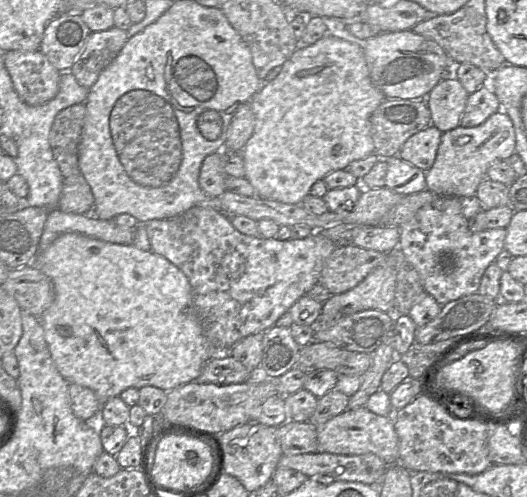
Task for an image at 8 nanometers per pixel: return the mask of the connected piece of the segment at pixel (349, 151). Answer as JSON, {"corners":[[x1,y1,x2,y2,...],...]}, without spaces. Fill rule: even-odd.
{"corners":[[326,35,312,45,299,45,282,65,279,75,269,83,262,80,262,88,249,101,255,116,255,128,240,152,244,178,253,186,257,197,300,205,317,180,374,153,371,117,385,99,371,81,360,44]]}

